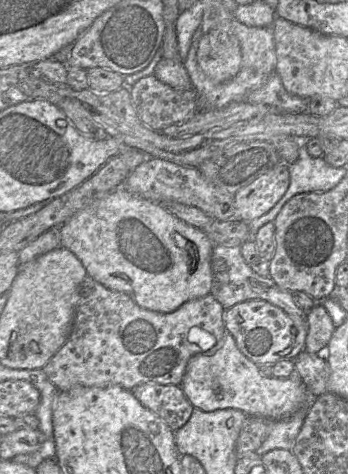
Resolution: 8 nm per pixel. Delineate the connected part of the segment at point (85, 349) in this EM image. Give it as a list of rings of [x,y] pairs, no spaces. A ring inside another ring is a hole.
[[[87,276],[80,289],[72,331],[42,370],[59,391],[112,385],[132,391],[145,383],[180,386],[189,360],[201,353],[197,335],[211,334],[216,343],[224,338],[224,313],[212,293],[187,301],[171,313],[146,310],[127,294],[110,290]]]

